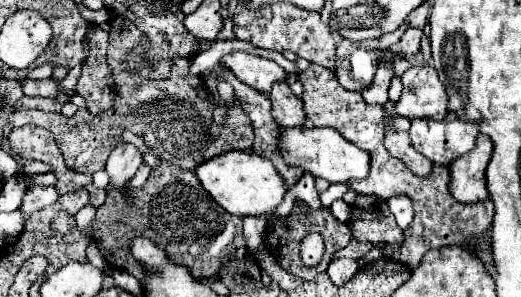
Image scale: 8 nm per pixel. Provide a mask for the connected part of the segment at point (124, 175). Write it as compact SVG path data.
M119 143L109 159L107 159L107 173L111 179L111 185L115 185L117 189L127 191L127 181L137 173L139 165L143 163L143 153L131 145L131 143Z

